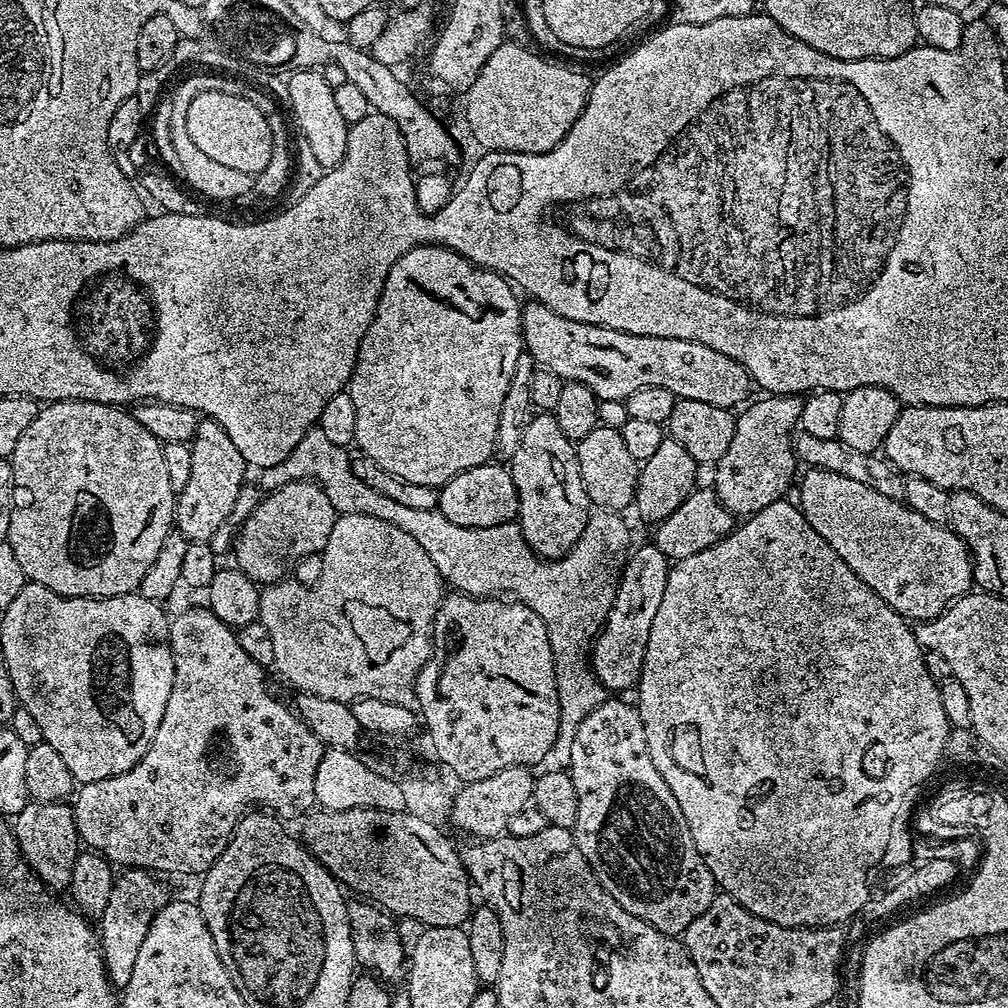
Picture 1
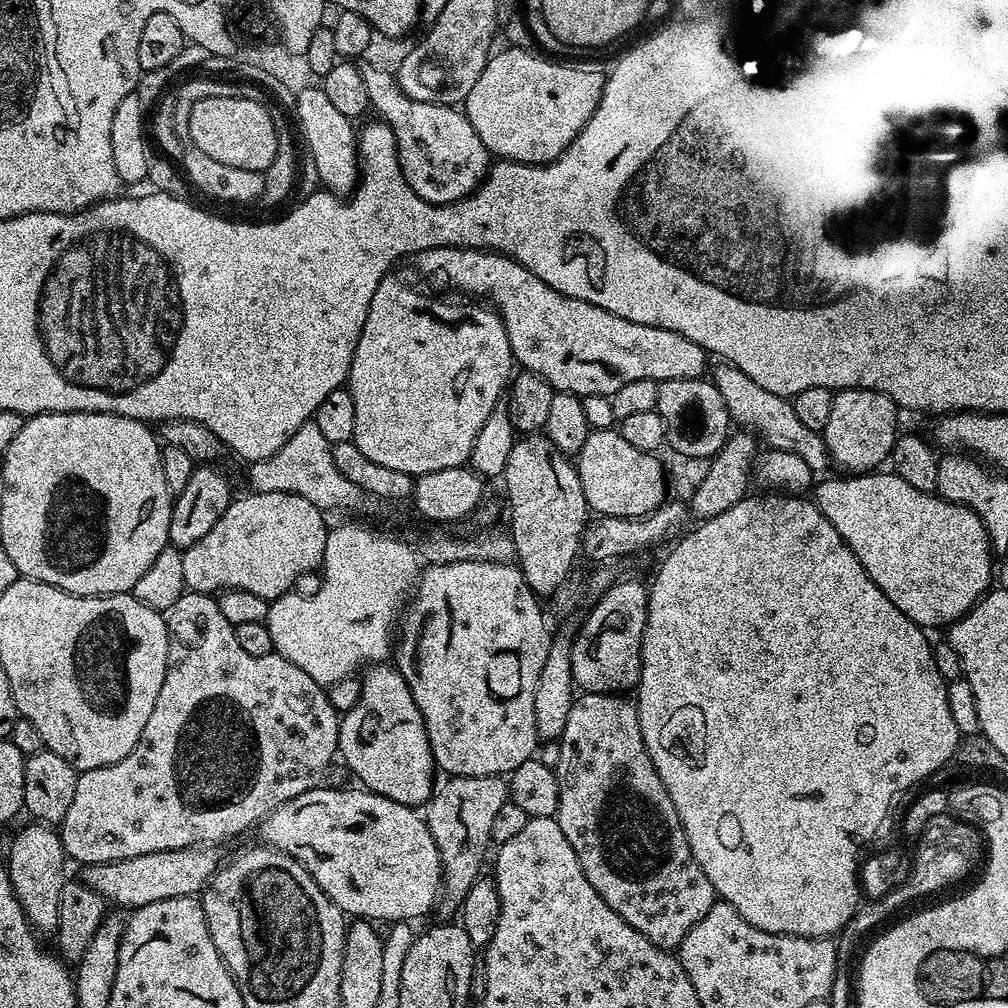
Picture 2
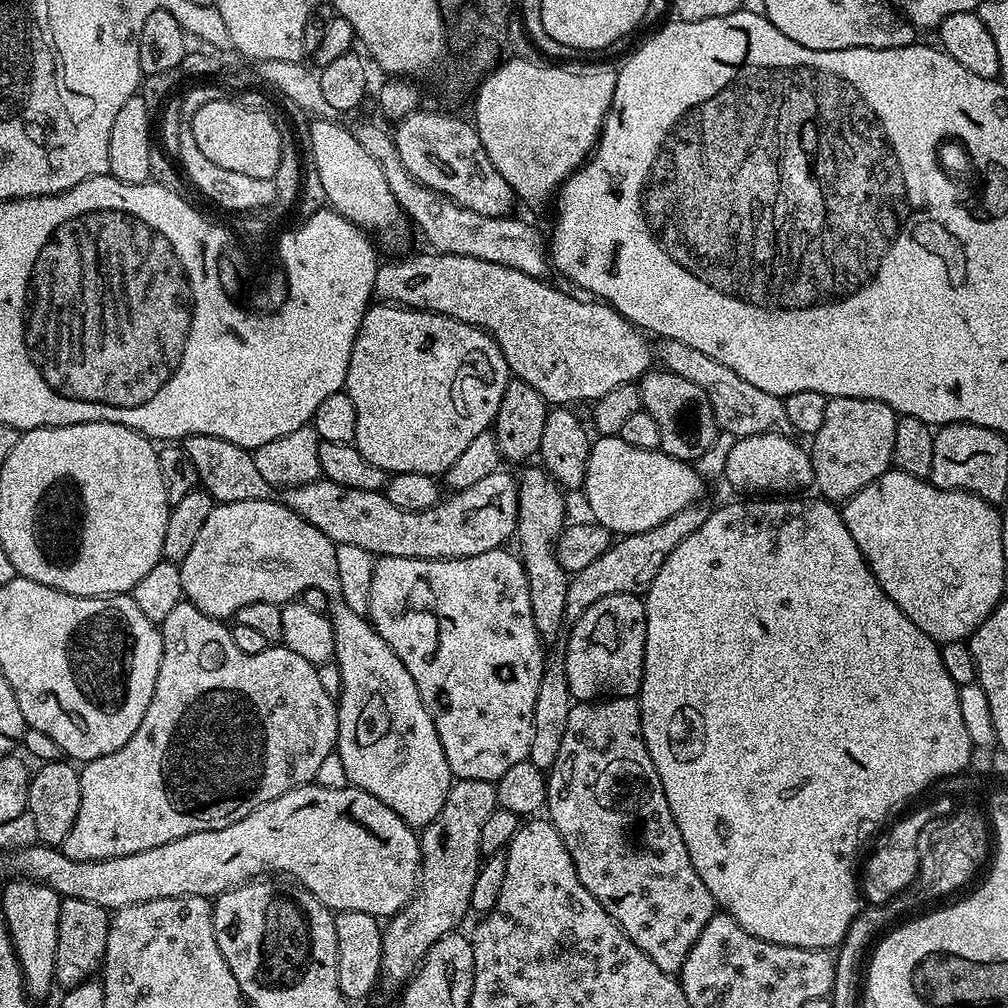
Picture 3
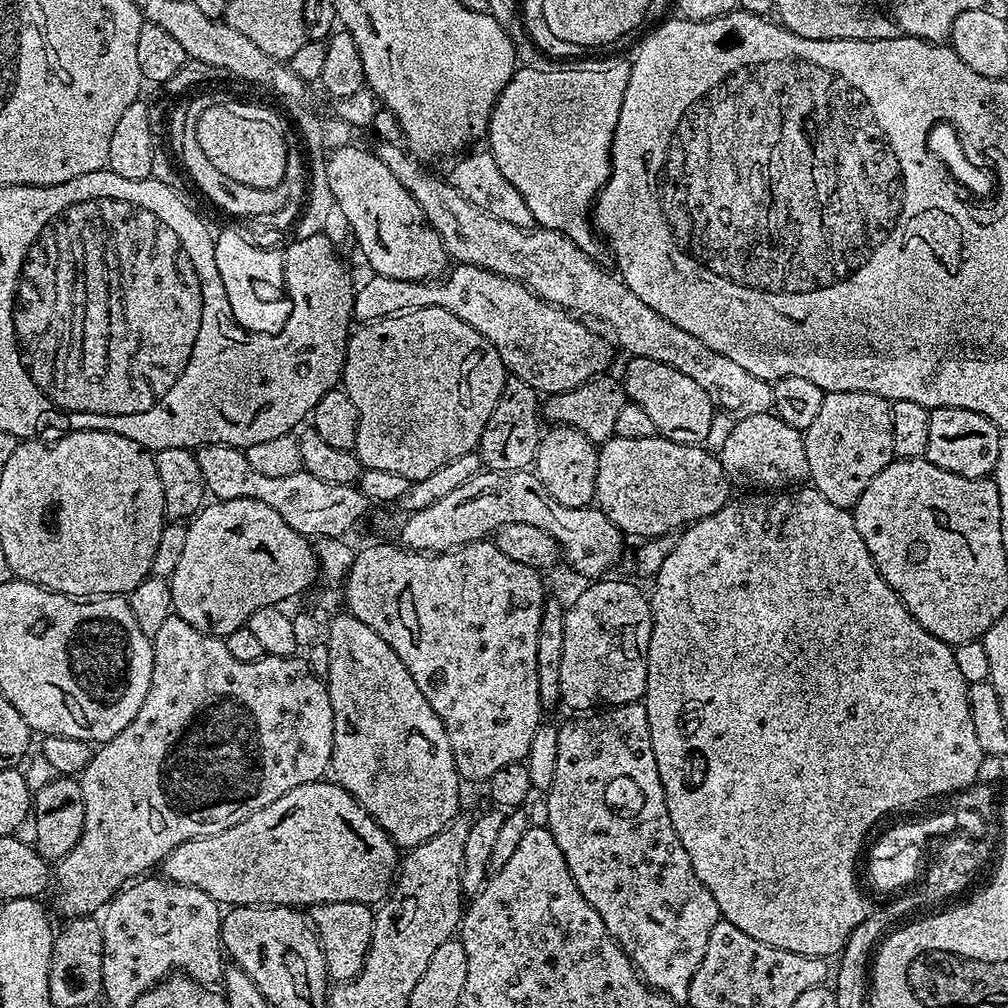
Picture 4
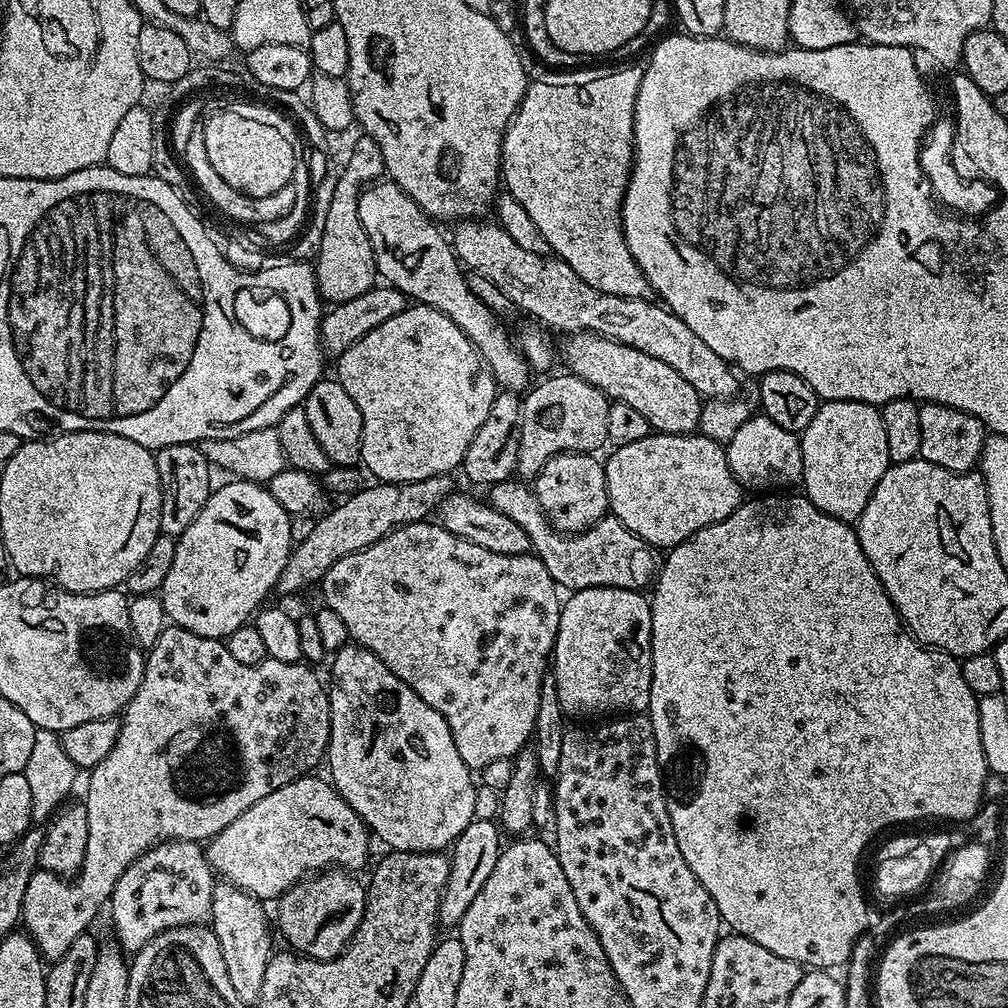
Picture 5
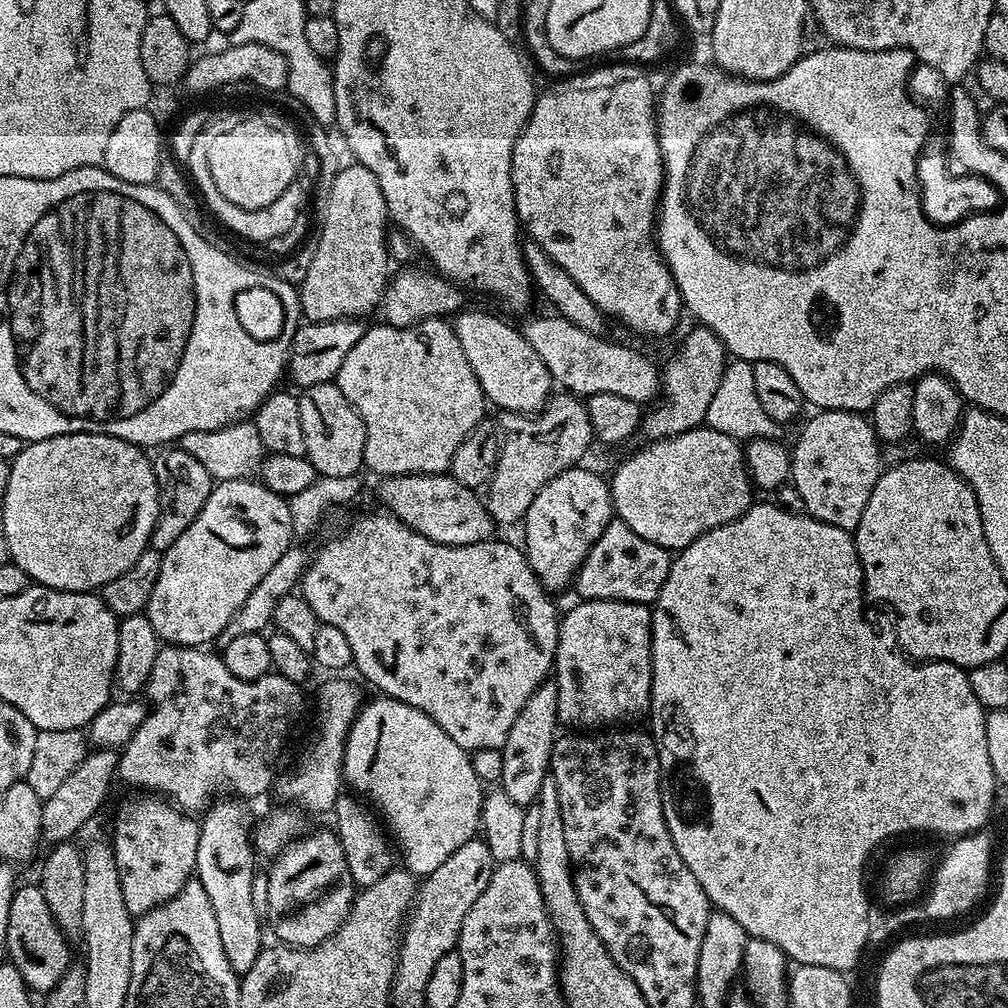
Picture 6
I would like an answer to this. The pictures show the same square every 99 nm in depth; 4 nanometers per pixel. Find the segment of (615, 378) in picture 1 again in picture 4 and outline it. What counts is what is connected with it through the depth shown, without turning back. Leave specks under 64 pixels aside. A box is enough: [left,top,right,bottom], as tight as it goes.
[352,263,613,394]

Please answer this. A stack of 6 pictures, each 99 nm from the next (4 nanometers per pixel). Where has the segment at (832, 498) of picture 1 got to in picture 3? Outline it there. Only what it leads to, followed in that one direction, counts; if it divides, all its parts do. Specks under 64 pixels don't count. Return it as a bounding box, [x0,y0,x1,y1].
[842,470,1006,645]

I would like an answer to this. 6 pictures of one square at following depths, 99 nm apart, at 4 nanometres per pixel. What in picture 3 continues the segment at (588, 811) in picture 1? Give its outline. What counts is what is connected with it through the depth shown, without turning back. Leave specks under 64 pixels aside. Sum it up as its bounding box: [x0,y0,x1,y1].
[546,696,718,974]

